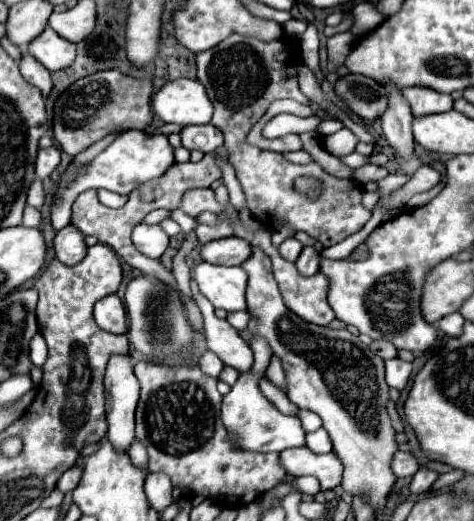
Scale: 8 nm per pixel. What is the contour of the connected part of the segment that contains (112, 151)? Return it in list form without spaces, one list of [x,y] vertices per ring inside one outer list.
[[[129,129],[129,131],[119,133],[115,137],[115,141],[107,149],[103,149],[87,165],[87,169],[81,175],[77,175],[77,179],[73,179],[73,183],[69,183],[69,187],[59,187],[57,203],[53,203],[53,207],[51,207],[53,227],[59,231],[59,229],[69,225],[71,205],[73,205],[73,201],[79,193],[97,187],[97,189],[109,189],[109,191],[127,195],[137,185],[165,175],[165,171],[173,163],[175,163],[175,153],[173,153],[173,147],[167,141],[167,135],[163,135],[163,133],[145,133],[145,131],[137,131],[137,129]]]

